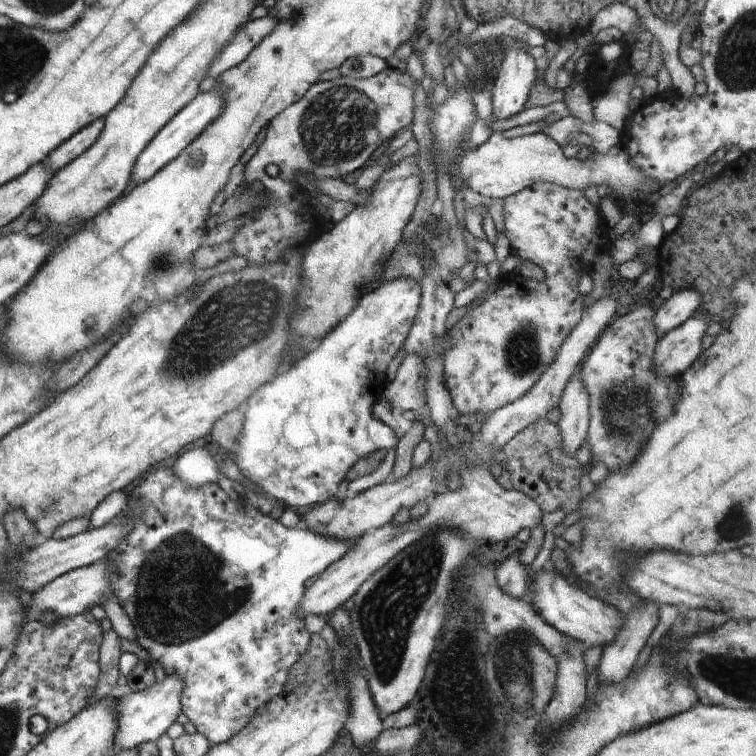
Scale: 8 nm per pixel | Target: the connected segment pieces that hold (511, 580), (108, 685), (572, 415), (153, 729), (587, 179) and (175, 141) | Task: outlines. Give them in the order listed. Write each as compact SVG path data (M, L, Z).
M516 553L502 561L496 569L496 582L514 598L522 598L527 594L529 581L529 567L520 562L520 554Z
M112 629L103 634L103 639L99 650L99 665L100 676L96 690L92 694L92 698L88 700L88 704L100 702L104 698L114 698L114 688L118 684L119 672L119 658L122 654L120 649L122 642L120 637Z
M576 373L568 380L558 400L558 407L561 414L558 426L564 452L574 457L587 439L590 422L590 398L580 374Z
M168 676L162 682L155 681L152 686L143 691L133 692L132 694L122 696L114 706L116 712L116 736L114 736L114 752L126 752L134 750L145 741L157 741L171 724L176 722L178 715L182 713L182 704L180 704L180 692L182 692L182 678L180 676Z
M492 131L488 140L479 147L461 152L455 163L455 175L459 183L463 178L463 184L467 188L480 193L486 200L505 199L538 181L584 191L590 186L607 186L623 199L640 202L650 192L660 188L660 184L644 176L634 166L621 142L610 148L606 154L594 151L579 159L564 154L562 147L544 132L508 139L502 133Z
M212 89L210 92L200 93L190 104L186 104L157 134L148 144L148 147L140 154L136 162L130 186L136 186L144 183L146 180L155 176L164 166L167 166L172 160L175 160L184 148L200 136L206 126L210 126L220 116L224 110L224 98L220 92Z

